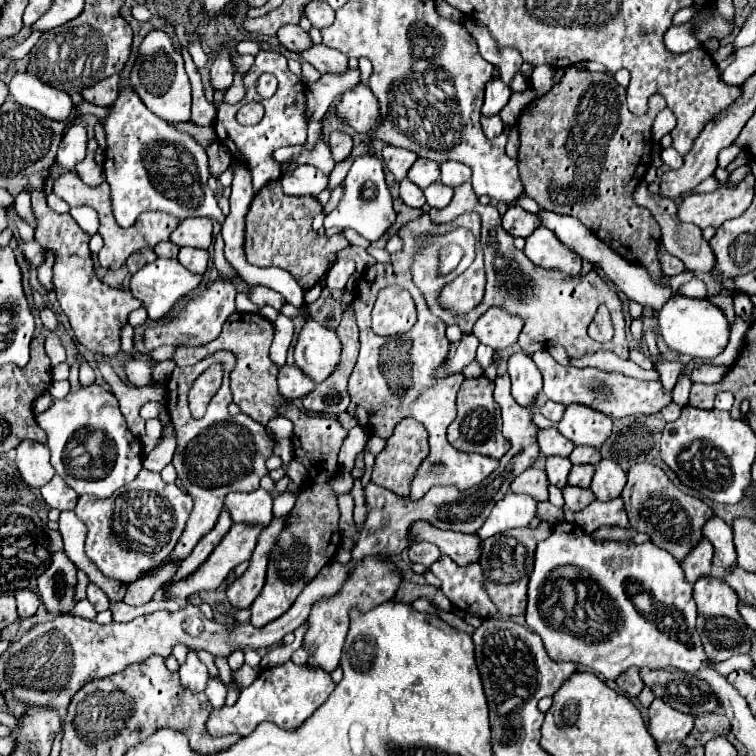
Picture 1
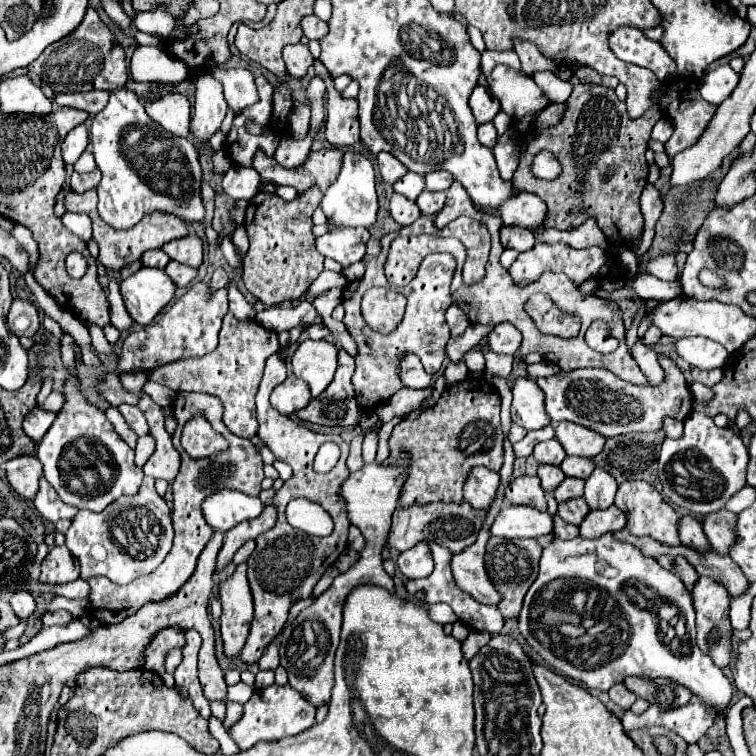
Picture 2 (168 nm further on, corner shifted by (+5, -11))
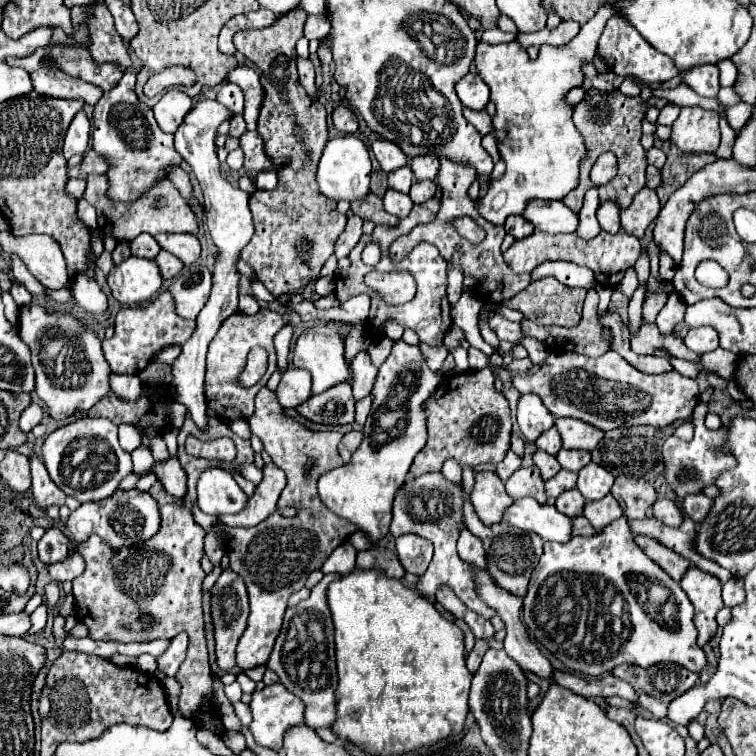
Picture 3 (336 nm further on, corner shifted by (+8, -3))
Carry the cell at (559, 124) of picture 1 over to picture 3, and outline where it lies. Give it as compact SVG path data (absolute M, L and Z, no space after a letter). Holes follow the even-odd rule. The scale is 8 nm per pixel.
M590 89L584 97L584 101L580 105L574 107L574 125L576 129L580 129L580 133L586 139L588 145L588 159L580 165L580 185L570 191L564 197L564 203L574 209L580 211L582 201L584 201L584 193L592 187L590 181L590 169L596 163L596 159L600 157L600 153L614 153L618 159L618 175L598 187L600 193L600 201L616 201L622 209L630 207L634 195L646 187L646 157L644 157L644 149L640 145L640 135L642 135L642 117L646 113L646 109L650 105L662 109L668 101L666 99L658 99L658 97L650 97L650 101L642 101L642 97L626 97L620 91L612 91L612 93L602 93L598 89Z

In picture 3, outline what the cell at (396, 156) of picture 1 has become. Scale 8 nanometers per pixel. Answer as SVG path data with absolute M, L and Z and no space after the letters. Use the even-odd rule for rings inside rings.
M376 139L372 143L372 151L380 163L380 167L390 173L398 167L404 167L408 163L408 157L404 155L404 151L400 151L400 147L396 147L396 143L388 141L388 139Z

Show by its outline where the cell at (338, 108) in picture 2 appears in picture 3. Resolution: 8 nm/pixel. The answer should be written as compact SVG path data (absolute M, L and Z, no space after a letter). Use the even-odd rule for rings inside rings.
M336 107L332 113L332 121L334 121L334 127L342 133L356 133L360 125L358 115L348 107Z

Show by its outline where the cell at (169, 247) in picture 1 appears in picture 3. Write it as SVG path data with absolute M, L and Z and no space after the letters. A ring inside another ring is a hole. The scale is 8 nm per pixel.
M142 233L140 237L136 237L132 243L130 243L130 251L134 257L142 257L142 259L154 259L160 251L160 245L154 241L152 235L148 233Z

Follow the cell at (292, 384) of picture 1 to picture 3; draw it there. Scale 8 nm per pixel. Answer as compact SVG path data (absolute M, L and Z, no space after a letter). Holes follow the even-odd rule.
M290 367L284 375L282 375L282 381L278 385L278 391L276 391L276 397L280 401L280 405L284 409L288 407L298 407L300 403L304 403L312 391L312 379L308 375L308 371L304 369L296 369L296 367Z

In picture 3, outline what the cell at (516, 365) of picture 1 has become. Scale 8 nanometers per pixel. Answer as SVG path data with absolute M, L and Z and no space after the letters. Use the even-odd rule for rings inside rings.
M522 395L518 401L518 425L522 435L528 441L536 441L546 429L554 425L552 415L546 411L546 407L540 403L536 395Z

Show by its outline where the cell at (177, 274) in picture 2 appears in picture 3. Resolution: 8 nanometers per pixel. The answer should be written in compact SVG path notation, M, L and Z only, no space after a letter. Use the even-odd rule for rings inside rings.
M160 251L160 253L154 257L154 263L158 265L160 275L162 275L164 279L174 279L174 277L180 273L180 269L184 267L182 261L180 261L178 257L170 255L168 251Z

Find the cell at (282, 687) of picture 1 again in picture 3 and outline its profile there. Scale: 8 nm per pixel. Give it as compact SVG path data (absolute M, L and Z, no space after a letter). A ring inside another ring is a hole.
M282 683L254 691L250 709L254 717L250 731L256 743L274 751L282 749L282 737L286 729L304 723L304 703Z

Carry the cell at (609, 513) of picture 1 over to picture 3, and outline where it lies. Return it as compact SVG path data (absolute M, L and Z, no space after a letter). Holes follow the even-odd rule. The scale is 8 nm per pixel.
M606 495L600 501L586 503L584 517L588 517L588 521L592 523L594 529L604 529L608 523L622 517L622 509L620 509L618 501L612 495Z

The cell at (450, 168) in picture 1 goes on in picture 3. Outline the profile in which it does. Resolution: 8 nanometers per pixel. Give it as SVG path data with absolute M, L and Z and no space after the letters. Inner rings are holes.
M418 155L410 159L410 167L416 179L436 179L440 161L436 155Z

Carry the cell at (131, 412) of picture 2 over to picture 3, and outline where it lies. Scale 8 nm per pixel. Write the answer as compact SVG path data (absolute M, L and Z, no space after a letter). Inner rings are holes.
M112 373L110 375L110 389L116 395L120 395L122 399L136 401L140 397L142 385L140 385L138 375L118 375L118 373Z

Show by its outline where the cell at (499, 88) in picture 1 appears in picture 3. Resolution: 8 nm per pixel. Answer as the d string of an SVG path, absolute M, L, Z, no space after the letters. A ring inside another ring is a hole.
M476 73L464 75L464 77L456 83L456 93L458 93L462 105L468 107L468 109L474 109L474 111L484 109L486 103L490 101L488 85L486 85L486 83L480 79L480 75L476 75Z

